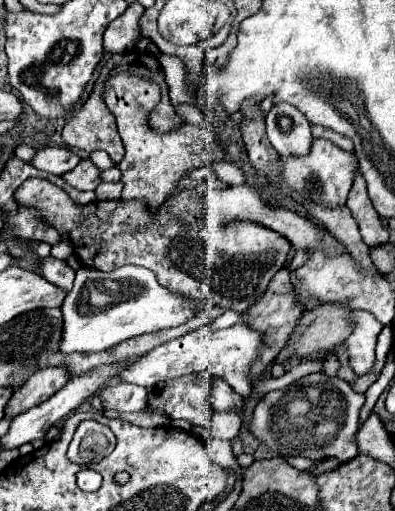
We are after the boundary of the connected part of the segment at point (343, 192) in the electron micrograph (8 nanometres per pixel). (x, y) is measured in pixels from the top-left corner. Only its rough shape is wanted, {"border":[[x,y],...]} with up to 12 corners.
{"border":[[314,140],[304,158],[280,158],[302,198],[340,206],[358,172],[354,152]]}

